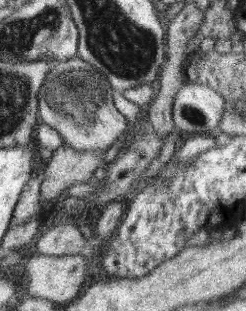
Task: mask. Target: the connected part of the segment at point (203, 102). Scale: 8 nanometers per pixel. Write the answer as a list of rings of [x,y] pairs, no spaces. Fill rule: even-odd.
[[[187,81],[178,89],[172,103],[172,120],[178,132],[217,133],[225,100],[207,85]]]

